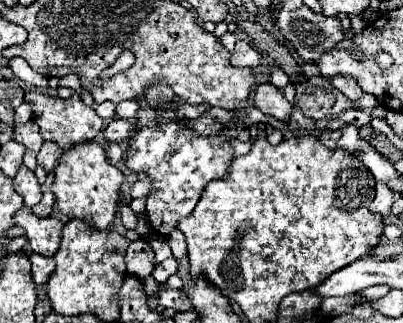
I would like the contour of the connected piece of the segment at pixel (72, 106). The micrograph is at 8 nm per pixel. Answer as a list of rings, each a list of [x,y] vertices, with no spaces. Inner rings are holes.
[[[27,91],[27,103],[33,109],[33,119],[35,119],[35,123],[41,129],[39,133],[41,133],[43,141],[53,141],[63,151],[69,149],[75,143],[91,141],[101,131],[101,127],[103,127],[103,121],[95,113],[95,109],[87,107],[77,93],[73,93],[69,99],[59,99],[59,97],[49,97],[49,95],[43,95],[43,93]]]

